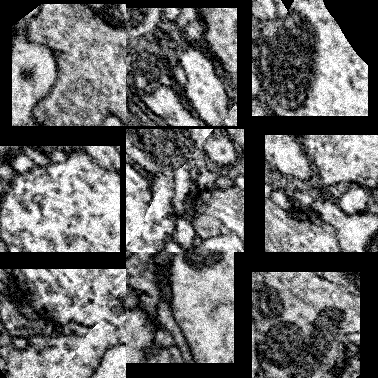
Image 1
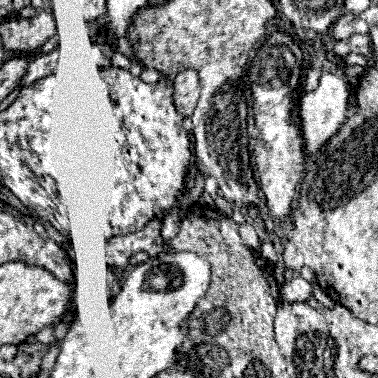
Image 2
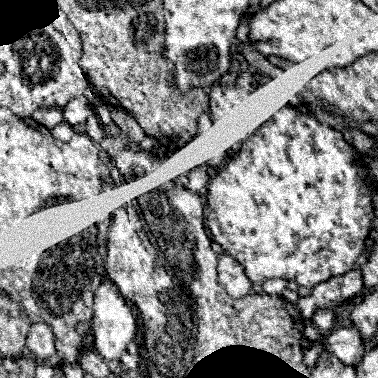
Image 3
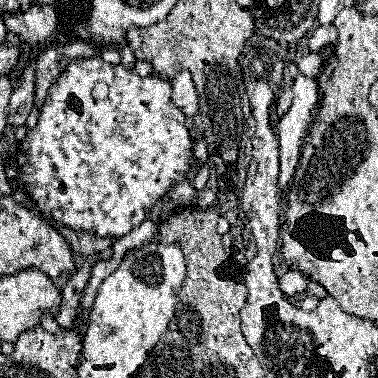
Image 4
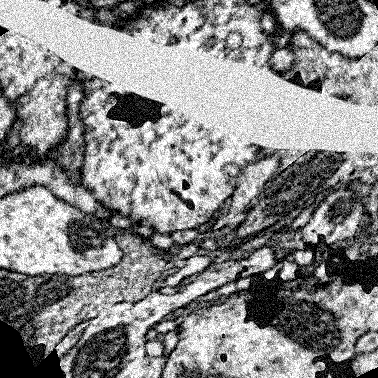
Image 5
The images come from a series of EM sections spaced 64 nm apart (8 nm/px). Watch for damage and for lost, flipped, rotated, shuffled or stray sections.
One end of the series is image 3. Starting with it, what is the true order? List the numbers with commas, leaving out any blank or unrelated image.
3, 2, 1, 4, 5

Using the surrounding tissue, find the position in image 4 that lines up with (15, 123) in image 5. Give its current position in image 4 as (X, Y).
(47, 282)

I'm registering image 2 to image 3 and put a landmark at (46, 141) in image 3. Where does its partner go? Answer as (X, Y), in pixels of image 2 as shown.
(322, 271)

